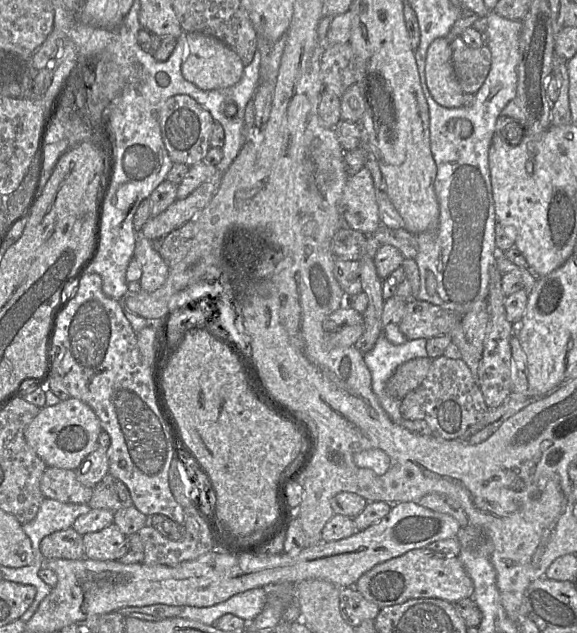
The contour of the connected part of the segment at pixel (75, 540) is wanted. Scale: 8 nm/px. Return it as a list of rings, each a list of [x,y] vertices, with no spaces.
[[[72,527],[45,536],[40,542],[40,551],[47,559],[78,560],[86,557],[83,536]]]

